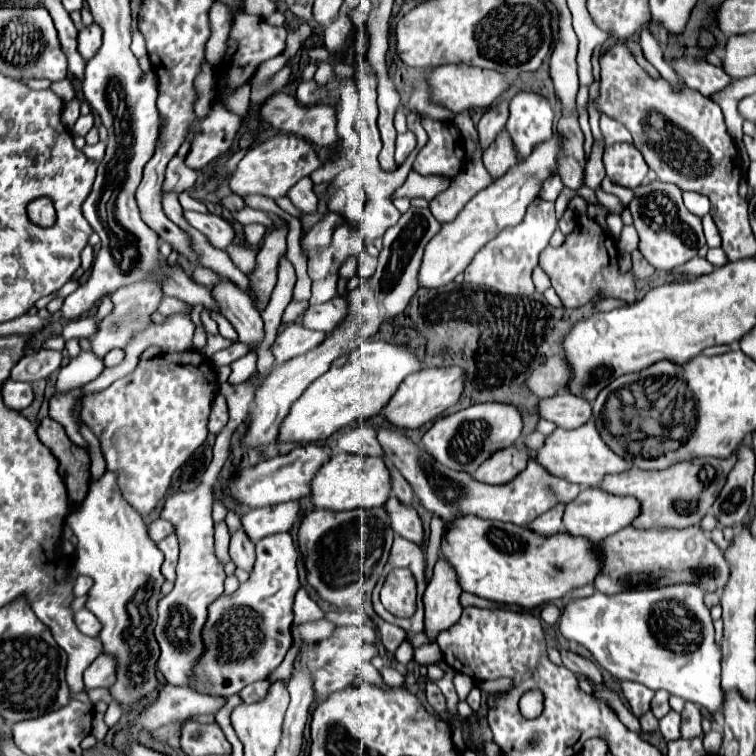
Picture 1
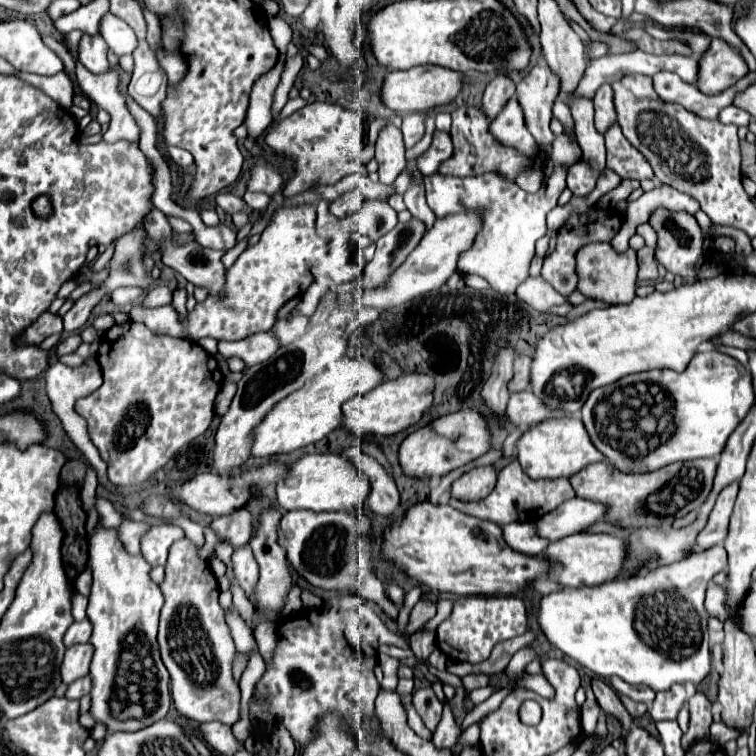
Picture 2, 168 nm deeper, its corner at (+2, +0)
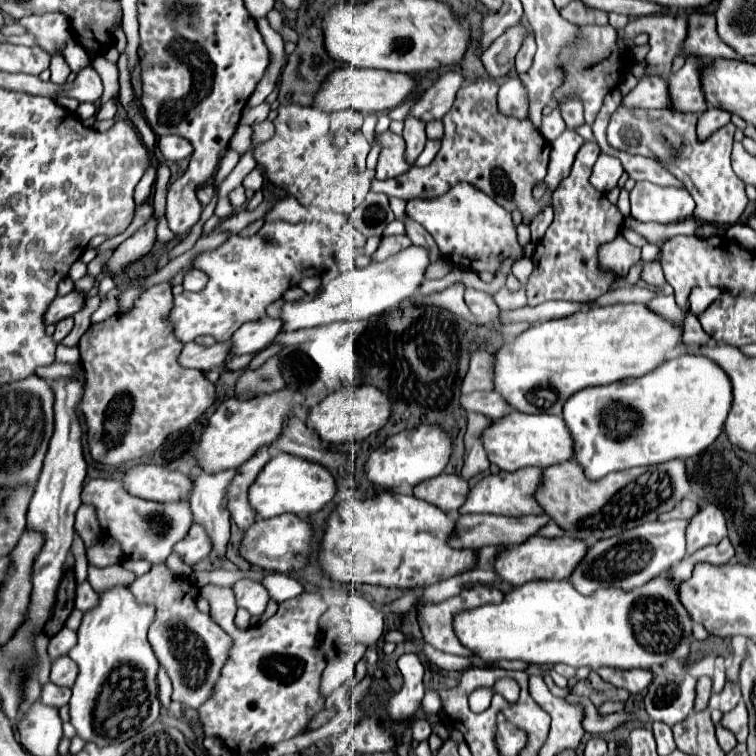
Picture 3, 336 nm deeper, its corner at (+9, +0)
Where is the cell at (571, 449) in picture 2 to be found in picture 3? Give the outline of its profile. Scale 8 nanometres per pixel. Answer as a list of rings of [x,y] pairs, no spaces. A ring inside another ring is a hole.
[[[512,411],[500,419],[494,419],[480,435],[480,441],[486,449],[488,461],[498,465],[504,471],[516,471],[520,467],[548,467],[562,461],[570,461],[574,457],[572,437],[562,421],[562,417],[554,415],[528,415],[520,411]]]

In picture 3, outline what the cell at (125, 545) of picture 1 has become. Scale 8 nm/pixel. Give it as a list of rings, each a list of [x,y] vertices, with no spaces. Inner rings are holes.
[[[114,587],[110,591],[100,593],[100,603],[88,615],[84,615],[82,625],[78,629],[78,643],[68,653],[68,657],[78,665],[80,673],[72,687],[72,697],[68,701],[70,707],[70,723],[76,729],[76,735],[86,743],[96,743],[98,747],[122,743],[132,735],[144,731],[160,717],[160,701],[158,701],[158,685],[156,671],[158,659],[146,639],[148,625],[154,619],[154,609],[148,605],[136,603],[128,587]]]

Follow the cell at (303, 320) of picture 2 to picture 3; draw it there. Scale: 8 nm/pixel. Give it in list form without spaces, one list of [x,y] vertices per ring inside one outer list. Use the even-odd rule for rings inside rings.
[[[258,319],[258,321],[248,321],[244,323],[236,335],[232,335],[232,357],[234,355],[244,355],[244,353],[256,353],[264,349],[278,333],[282,331],[280,319]]]

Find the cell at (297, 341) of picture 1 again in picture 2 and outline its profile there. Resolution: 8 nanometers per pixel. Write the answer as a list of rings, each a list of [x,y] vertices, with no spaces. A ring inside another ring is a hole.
[[[273,331],[255,333],[241,341],[219,341],[219,353],[225,357],[241,357],[247,367],[267,361],[281,347]]]

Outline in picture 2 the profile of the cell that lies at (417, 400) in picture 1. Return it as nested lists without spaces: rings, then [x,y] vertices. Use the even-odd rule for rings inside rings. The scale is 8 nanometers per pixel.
[[[425,373],[401,375],[397,379],[381,383],[367,395],[357,395],[351,401],[347,401],[343,405],[343,415],[345,415],[343,423],[347,429],[351,429],[359,437],[363,437],[363,435],[395,435],[399,431],[413,427],[423,417],[423,413],[433,403],[433,391],[435,391],[435,379],[431,379],[429,375],[425,375]]]

